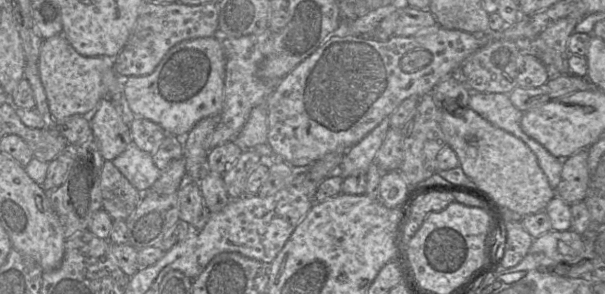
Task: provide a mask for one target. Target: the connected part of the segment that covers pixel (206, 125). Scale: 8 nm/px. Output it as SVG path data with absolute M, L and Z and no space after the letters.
M218 116L203 118L187 134L183 151L187 180L199 183L208 172L208 152L204 148L204 142L213 133L217 122Z

